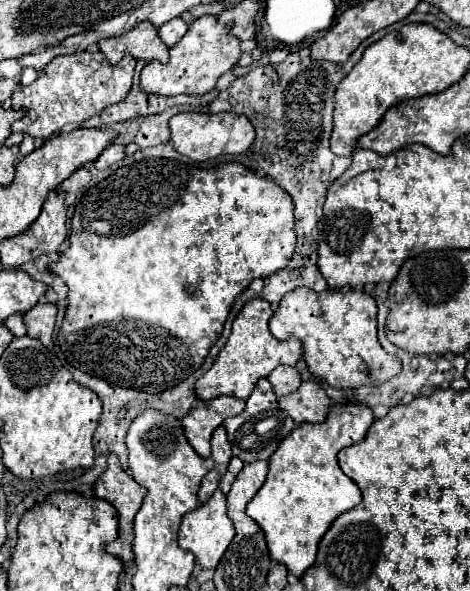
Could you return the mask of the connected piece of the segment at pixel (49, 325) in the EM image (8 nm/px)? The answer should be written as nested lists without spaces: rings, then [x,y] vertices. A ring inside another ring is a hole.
[[[40,302],[32,310],[28,310],[24,316],[26,334],[40,340],[46,348],[52,348],[52,332],[54,332],[54,320],[56,320],[56,306],[50,302]]]

